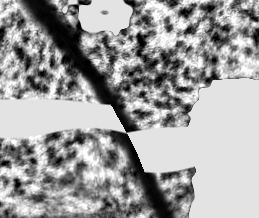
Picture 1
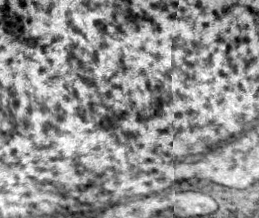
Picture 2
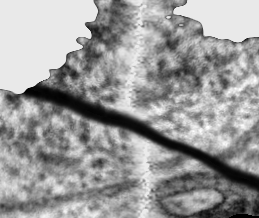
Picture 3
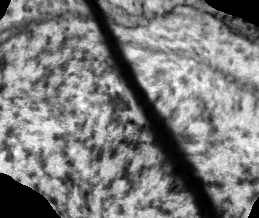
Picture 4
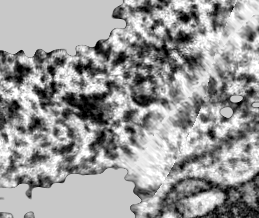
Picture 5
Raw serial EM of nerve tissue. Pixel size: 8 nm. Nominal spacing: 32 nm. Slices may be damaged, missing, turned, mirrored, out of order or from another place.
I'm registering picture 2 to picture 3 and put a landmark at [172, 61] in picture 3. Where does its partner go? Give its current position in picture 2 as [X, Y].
[188, 32]

